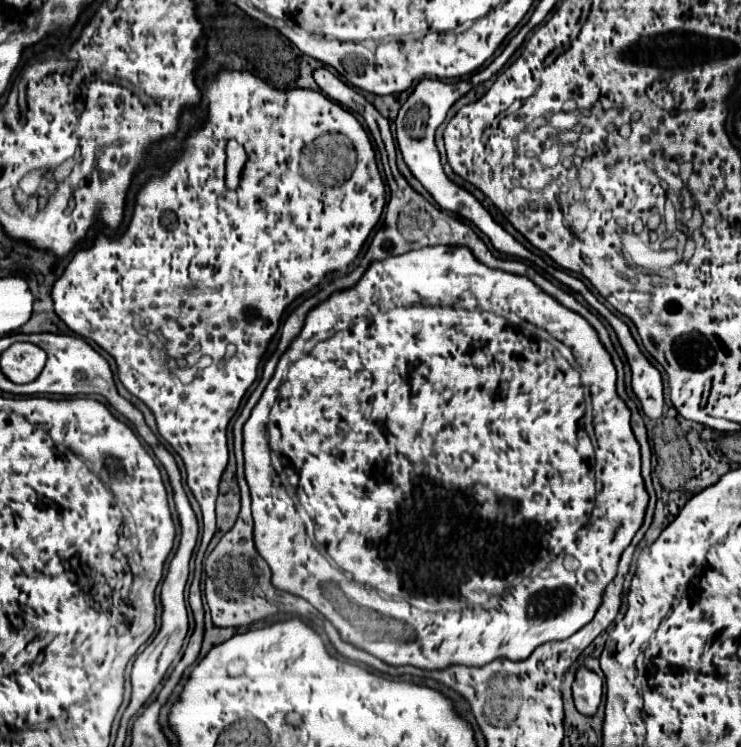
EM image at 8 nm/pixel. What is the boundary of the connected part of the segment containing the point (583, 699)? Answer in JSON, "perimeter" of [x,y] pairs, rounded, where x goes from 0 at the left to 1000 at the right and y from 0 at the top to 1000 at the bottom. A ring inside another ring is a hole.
{"perimeter":[[[784,892],[773,913],[773,934],[776,934],[779,950],[792,959],[803,956],[811,940],[811,932],[814,932],[814,908],[806,900]]]}

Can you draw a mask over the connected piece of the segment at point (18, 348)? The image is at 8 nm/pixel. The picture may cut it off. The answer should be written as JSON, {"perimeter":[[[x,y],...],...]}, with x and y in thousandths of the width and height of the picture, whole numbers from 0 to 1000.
{"perimeter":[[[18,461],[1,474],[1,498],[20,514],[45,511],[61,490],[61,471],[47,461]]]}

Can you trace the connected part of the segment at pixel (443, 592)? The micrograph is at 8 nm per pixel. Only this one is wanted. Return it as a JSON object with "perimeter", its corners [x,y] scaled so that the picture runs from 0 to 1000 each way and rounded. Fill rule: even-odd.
{"perimeter":[[[568,332],[511,353],[501,353],[482,383],[449,394],[441,404],[417,418],[409,443],[378,478],[368,505],[328,570],[329,631],[339,653],[341,720],[350,742],[366,758],[368,782],[377,790],[417,803],[466,857],[533,892],[555,889],[571,897],[592,897],[609,889],[649,892],[673,878],[709,884],[725,865],[741,857],[762,857],[773,851],[803,825],[814,790],[833,768],[841,736],[868,701],[876,672],[865,640],[862,594],[849,570],[852,552],[830,525],[830,506],[833,501],[822,471],[814,466],[806,444],[787,423],[757,410],[709,369],[649,356],[641,351],[633,332]],[[420,452],[425,452],[428,461],[417,474],[408,477],[409,462]],[[625,477],[636,477],[636,487],[641,487],[641,498],[646,498],[646,503],[625,503]],[[789,517],[795,518],[800,535],[806,594],[819,610],[808,637],[803,635],[803,600],[784,565]],[[375,519],[377,530],[371,530]],[[371,537],[374,549],[368,546],[364,554]],[[733,546],[738,546],[744,557],[733,557]],[[366,605],[390,618],[385,632],[387,643],[401,653],[401,675],[393,669],[393,661],[382,653],[377,635],[366,624]],[[757,739],[781,750],[779,768],[762,763],[760,750],[746,750]],[[792,763],[806,768],[803,779],[792,776]]]}

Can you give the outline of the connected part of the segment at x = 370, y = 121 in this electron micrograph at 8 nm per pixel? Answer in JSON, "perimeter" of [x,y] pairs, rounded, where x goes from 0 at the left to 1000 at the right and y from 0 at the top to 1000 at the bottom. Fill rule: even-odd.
{"perimeter":[[[425,91],[422,104],[447,134],[457,137],[460,142],[476,145],[476,150],[482,150],[493,158],[493,166],[498,171],[506,171],[506,163],[511,163],[511,150],[506,150],[506,142],[498,139],[479,118],[474,118],[460,104],[447,99],[447,94],[441,94],[441,91]]]}

